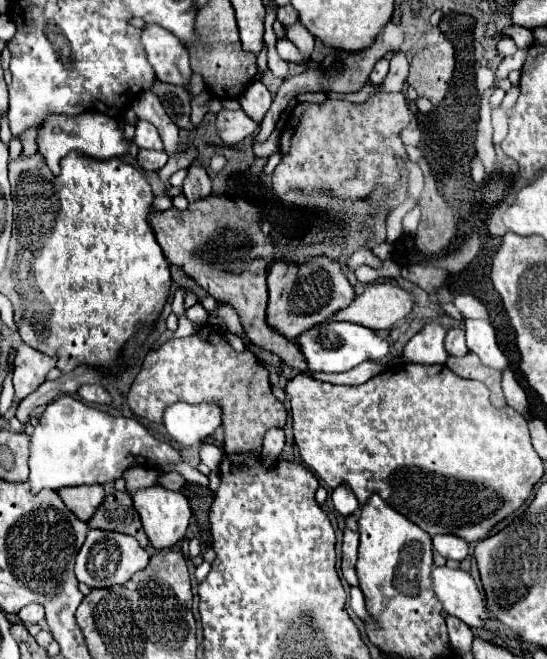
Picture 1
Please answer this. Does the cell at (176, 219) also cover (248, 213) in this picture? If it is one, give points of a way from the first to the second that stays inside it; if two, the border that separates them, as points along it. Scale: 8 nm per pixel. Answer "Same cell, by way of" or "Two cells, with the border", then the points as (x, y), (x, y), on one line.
Same cell, by way of (213, 216)

